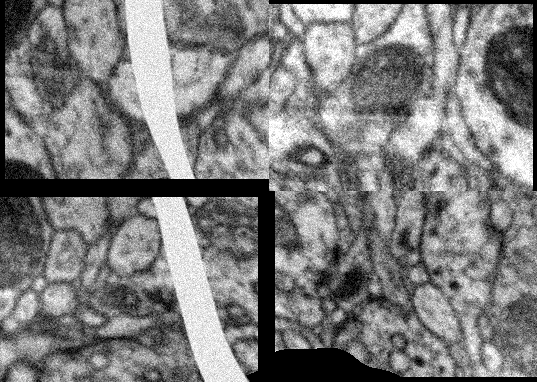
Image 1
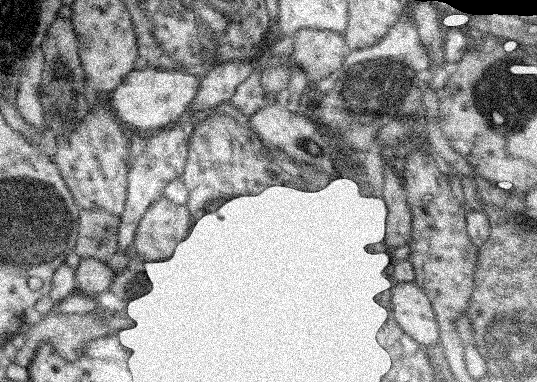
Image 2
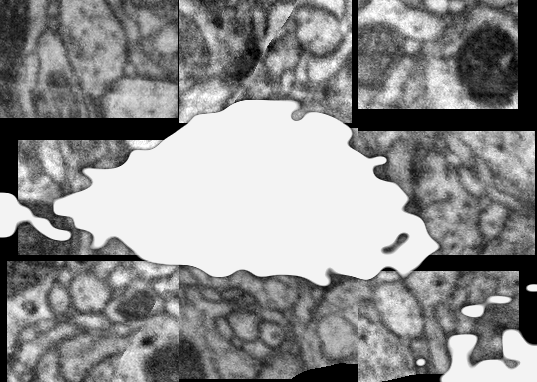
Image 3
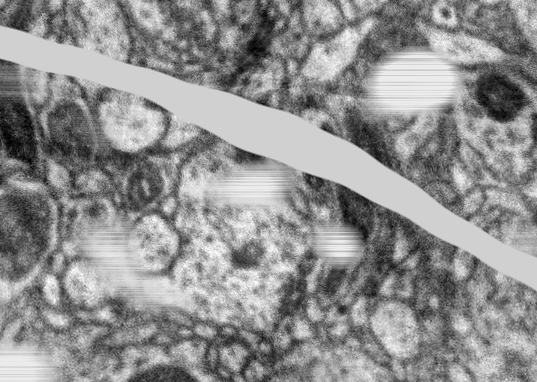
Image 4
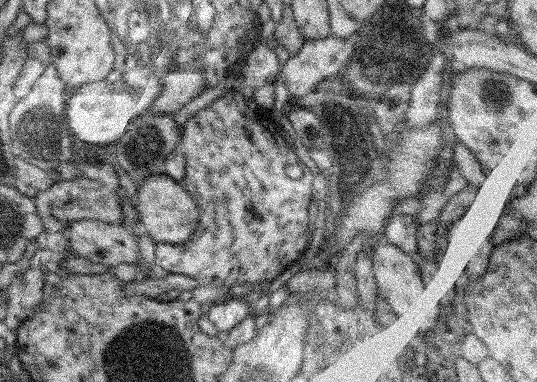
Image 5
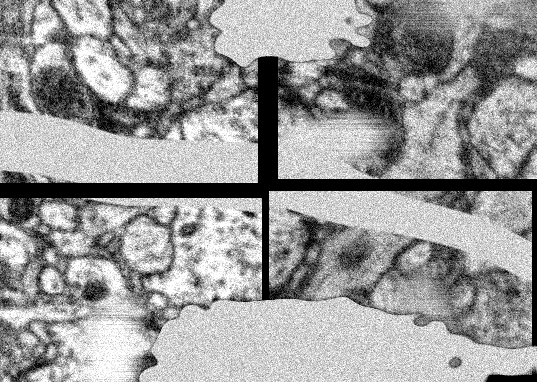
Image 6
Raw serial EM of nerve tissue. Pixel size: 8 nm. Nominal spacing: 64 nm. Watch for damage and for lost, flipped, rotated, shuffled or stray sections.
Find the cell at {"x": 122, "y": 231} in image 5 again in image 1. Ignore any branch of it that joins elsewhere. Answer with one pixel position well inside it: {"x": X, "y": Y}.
{"x": 59, "y": 299}

